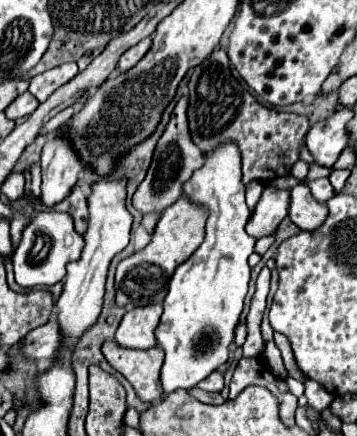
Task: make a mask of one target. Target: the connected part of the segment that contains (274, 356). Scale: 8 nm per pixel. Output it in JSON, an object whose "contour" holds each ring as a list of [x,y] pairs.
{"contour":[[[272,340],[266,343],[266,350],[264,353],[265,366],[278,378],[285,379],[288,377],[287,370],[284,366],[283,359],[275,342]]]}

